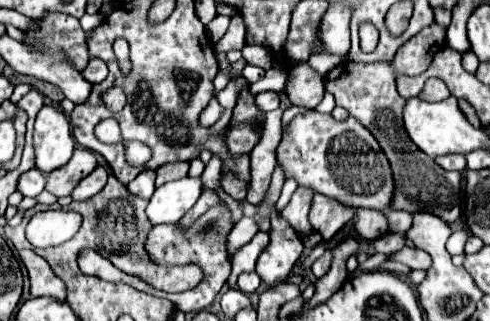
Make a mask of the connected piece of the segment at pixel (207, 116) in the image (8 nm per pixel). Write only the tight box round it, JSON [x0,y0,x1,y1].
[200,97,224,127]

